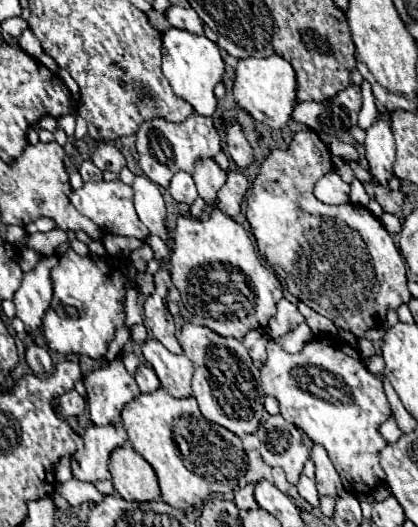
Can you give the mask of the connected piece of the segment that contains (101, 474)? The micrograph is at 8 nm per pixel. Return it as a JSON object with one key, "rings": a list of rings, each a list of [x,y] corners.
{"rings":[[[90,424],[84,432],[84,450],[80,456],[72,456],[72,474],[84,482],[108,480],[108,456],[114,448],[126,442],[126,432],[116,424],[94,426]]]}

